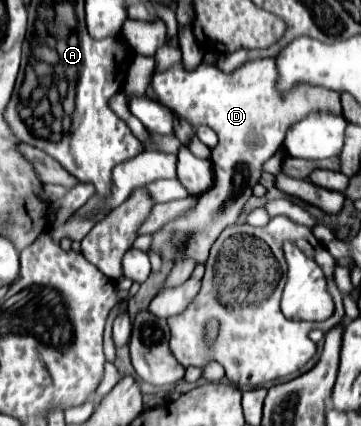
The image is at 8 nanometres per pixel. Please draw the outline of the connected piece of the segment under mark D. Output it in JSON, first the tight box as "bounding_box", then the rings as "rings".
{"bounding_box":[148,59,342,265],"rings":[[[256,59],[246,63],[244,67],[240,67],[236,73],[226,75],[220,69],[216,69],[214,65],[204,65],[200,63],[196,71],[184,71],[182,63],[176,63],[174,67],[170,67],[170,71],[160,71],[152,77],[152,87],[158,93],[160,101],[176,115],[184,117],[192,127],[194,125],[208,125],[212,127],[218,137],[220,137],[220,149],[214,149],[214,183],[208,191],[204,191],[196,205],[188,211],[184,211],[182,215],[178,215],[176,219],[164,223],[158,231],[154,231],[152,243],[148,247],[148,253],[154,251],[160,255],[160,259],[166,261],[178,261],[178,259],[194,259],[196,265],[204,263],[208,259],[208,251],[212,247],[212,243],[218,239],[218,235],[234,225],[246,205],[246,201],[252,195],[252,187],[258,183],[260,175],[262,175],[262,165],[264,161],[268,161],[274,151],[284,143],[284,135],[290,129],[290,125],[298,123],[304,115],[310,115],[314,111],[328,111],[334,115],[340,115],[342,107],[340,107],[340,95],[336,91],[330,91],[326,87],[318,87],[318,85],[294,85],[294,91],[286,91],[286,93],[278,93],[276,89],[276,81],[278,81],[278,67],[274,59]]]}

